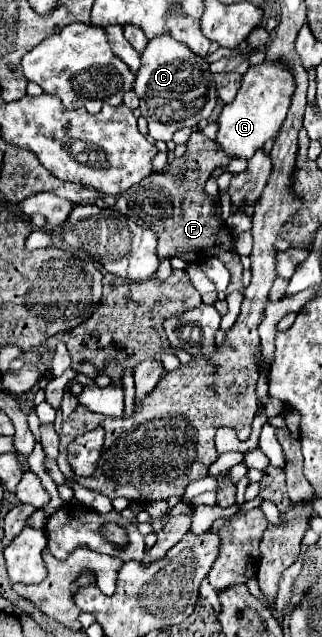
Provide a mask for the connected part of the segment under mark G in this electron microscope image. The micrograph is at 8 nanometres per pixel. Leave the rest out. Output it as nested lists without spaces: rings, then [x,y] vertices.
[[[262,62],[258,66],[250,66],[242,78],[242,86],[234,102],[226,104],[218,118],[218,148],[230,158],[250,160],[254,152],[264,146],[266,140],[278,134],[286,118],[294,88],[294,78],[290,70],[284,66],[284,62]]]

